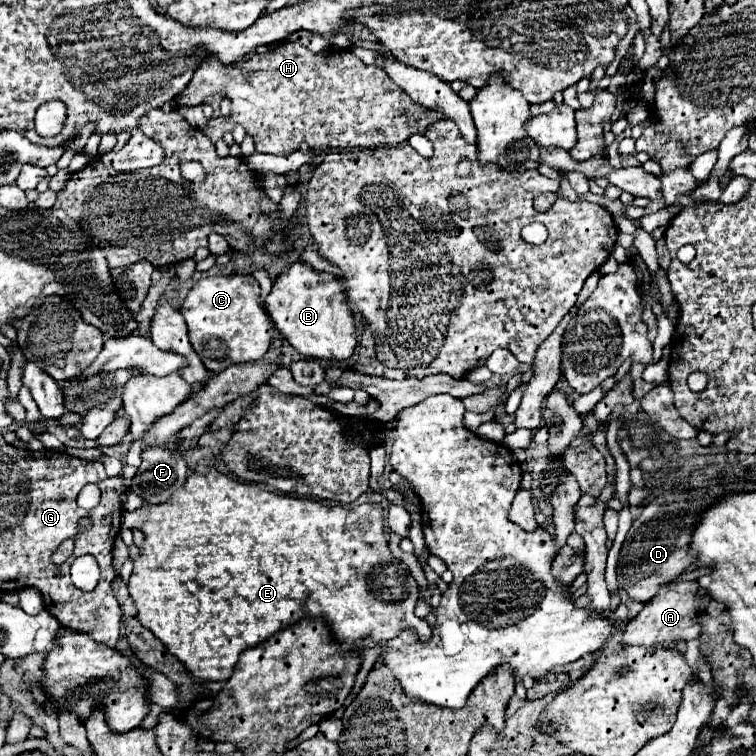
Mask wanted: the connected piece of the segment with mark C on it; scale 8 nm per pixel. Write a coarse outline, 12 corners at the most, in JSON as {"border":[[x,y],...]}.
{"border":[[252,275],[200,279],[182,303],[208,371],[274,337]]}

